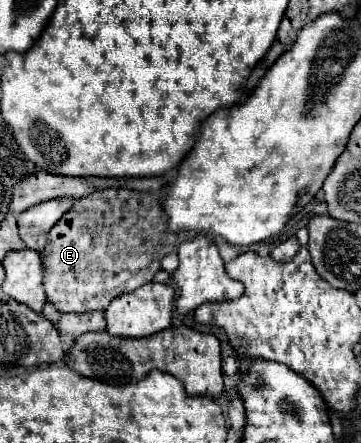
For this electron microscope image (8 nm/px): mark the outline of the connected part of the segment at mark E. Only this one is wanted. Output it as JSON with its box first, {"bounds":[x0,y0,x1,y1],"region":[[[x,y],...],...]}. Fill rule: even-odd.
{"bounds":[40,188,178,314],"region":[[[128,188],[94,190],[94,194],[74,200],[74,206],[46,234],[46,246],[40,254],[48,302],[54,304],[54,308],[62,314],[106,310],[106,306],[116,296],[132,292],[144,282],[150,282],[160,270],[160,260],[164,258],[164,254],[170,254],[176,248],[176,240],[178,236],[166,228],[166,216],[162,214],[158,196]]]}

